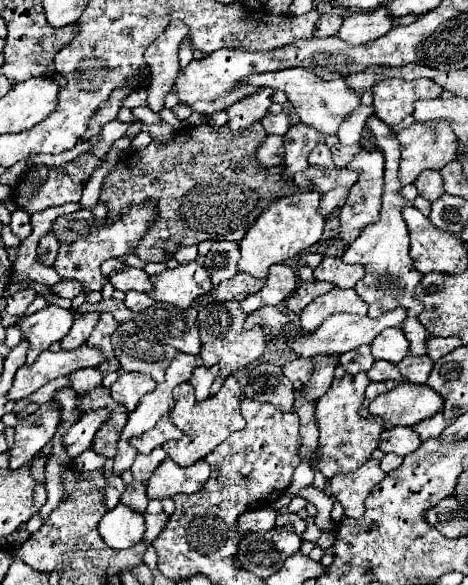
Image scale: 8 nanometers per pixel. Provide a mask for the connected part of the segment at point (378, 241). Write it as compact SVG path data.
M376 115L368 117L366 121L366 129L362 133L360 145L376 145L384 157L386 157L386 173L384 173L384 195L382 195L382 211L380 211L380 219L374 225L368 225L364 229L364 233L344 251L344 261L346 263L360 263L366 269L366 275L356 283L356 293L368 303L368 317L380 317L386 311L392 311L396 307L404 307L408 311L408 317L404 321L404 325L400 327L404 331L404 335L410 341L410 355L426 355L426 341L428 337L432 337L428 333L428 329L424 329L424 325L420 325L418 315L422 311L422 303L414 297L414 287L418 285L418 281L422 279L422 273L414 269L414 261L408 255L410 249L410 241L408 241L408 229L404 225L402 219L402 207L408 205L408 201L404 201L400 197L400 189L402 183L398 181L398 161L400 161L400 143L396 141L396 137L392 135L392 129L382 123Z

